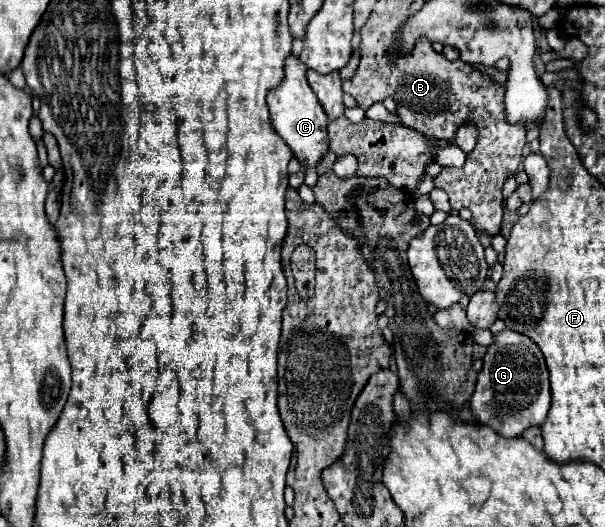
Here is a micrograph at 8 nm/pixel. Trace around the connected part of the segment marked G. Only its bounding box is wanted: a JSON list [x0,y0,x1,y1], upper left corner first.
[471,330,551,438]

